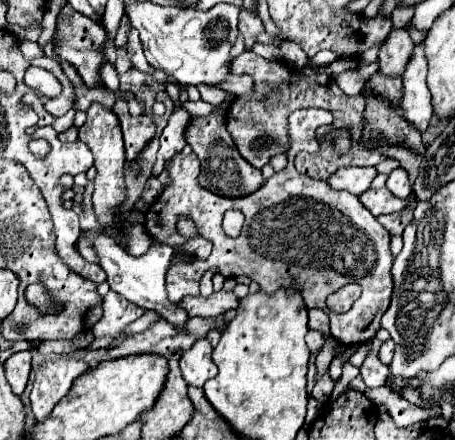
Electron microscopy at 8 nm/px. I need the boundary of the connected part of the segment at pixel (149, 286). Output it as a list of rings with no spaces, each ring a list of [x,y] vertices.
[[[86,230],[86,238],[92,242],[92,248],[98,256],[98,264],[106,272],[106,276],[108,276],[106,280],[114,292],[118,292],[120,296],[124,296],[126,300],[130,300],[134,304],[140,304],[146,310],[160,312],[168,322],[172,322],[176,326],[182,326],[188,320],[188,316],[182,308],[168,302],[166,288],[164,288],[164,274],[170,266],[172,254],[174,254],[174,250],[170,246],[160,244],[160,242],[152,242],[152,246],[146,254],[132,256],[120,244],[116,244],[116,240],[112,236],[108,236],[100,230]]]

